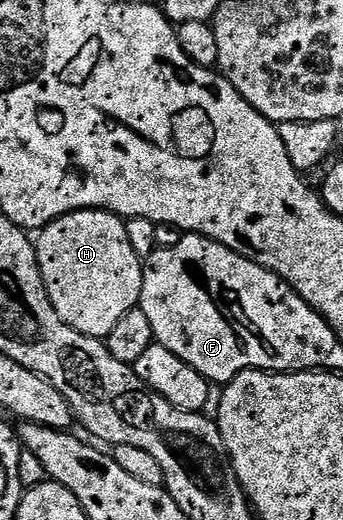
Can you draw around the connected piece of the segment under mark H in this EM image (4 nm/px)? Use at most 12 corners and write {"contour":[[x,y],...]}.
{"contour":[[108,210],[36,235],[47,296],[105,340],[138,309],[143,262]]}

